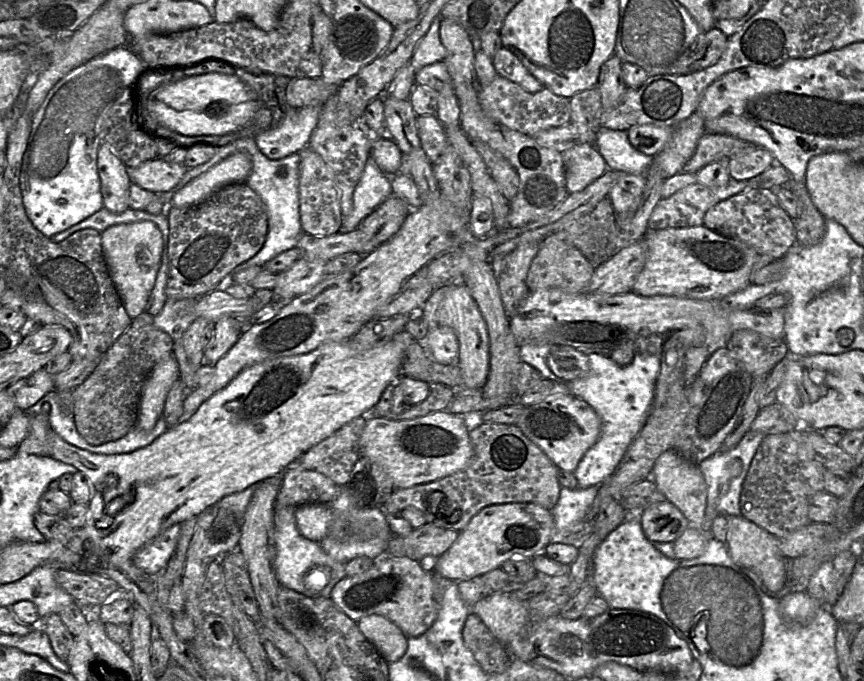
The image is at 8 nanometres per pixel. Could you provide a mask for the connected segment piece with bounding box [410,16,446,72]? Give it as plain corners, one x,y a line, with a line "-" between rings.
437,16
418,43
410,62
415,72
426,65
444,62
446,49
440,40
440,27
441,17

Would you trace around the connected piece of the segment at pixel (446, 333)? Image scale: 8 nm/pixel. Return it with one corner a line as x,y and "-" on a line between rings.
440,325
431,329
422,344
438,363
453,364
457,361
458,339
450,327

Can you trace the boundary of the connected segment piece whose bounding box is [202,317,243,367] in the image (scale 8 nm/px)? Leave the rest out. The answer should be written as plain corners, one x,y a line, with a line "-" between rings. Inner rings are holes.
223,317
213,323
214,333
203,351
202,364
214,366
237,342
243,332
242,322
235,317

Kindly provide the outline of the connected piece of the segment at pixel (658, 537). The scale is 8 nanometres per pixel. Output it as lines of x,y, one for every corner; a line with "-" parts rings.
668,501
641,510
640,526
651,542
674,542
689,526
682,512

